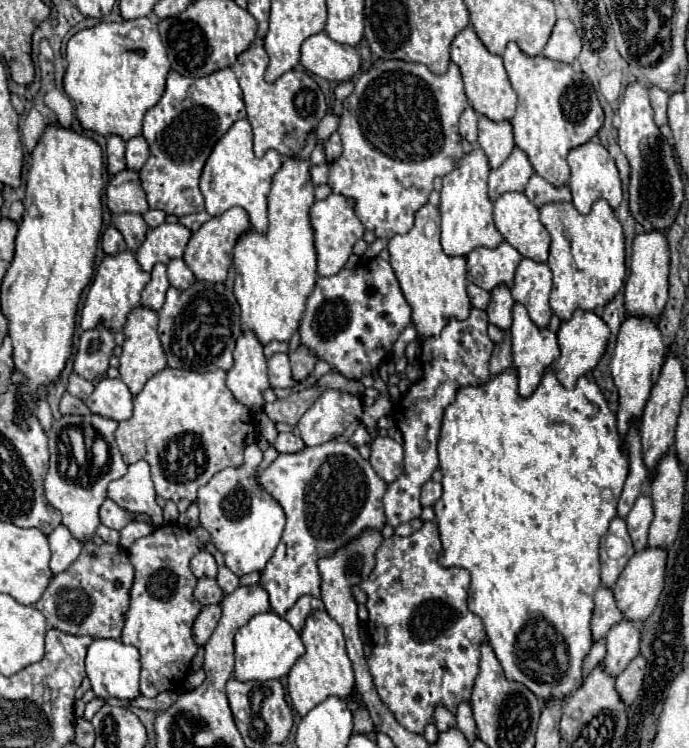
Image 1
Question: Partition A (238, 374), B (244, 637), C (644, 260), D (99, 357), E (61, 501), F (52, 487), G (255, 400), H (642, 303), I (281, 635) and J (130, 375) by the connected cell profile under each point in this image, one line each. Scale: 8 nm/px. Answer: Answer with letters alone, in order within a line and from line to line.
A G
B I
C H
D
E F
J

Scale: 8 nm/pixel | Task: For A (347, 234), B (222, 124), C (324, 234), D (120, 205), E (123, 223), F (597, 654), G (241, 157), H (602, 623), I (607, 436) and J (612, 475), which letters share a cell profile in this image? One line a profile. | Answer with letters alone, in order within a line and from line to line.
A C
B
D
E
F
G
H
I J

